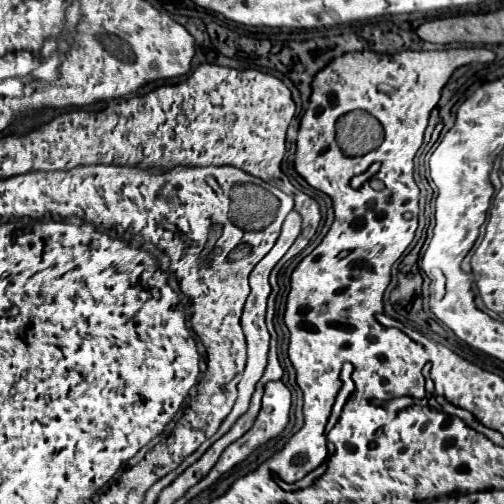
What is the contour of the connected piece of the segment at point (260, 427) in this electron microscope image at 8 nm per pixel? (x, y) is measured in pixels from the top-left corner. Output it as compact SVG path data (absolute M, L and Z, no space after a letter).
M281 380L267 382L267 384L265 384L265 396L263 396L263 408L261 408L255 424L251 426L251 430L245 432L245 436L241 436L241 438L235 440L233 444L229 444L229 448L225 448L225 452L221 454L221 458L217 460L217 464L211 468L211 472L209 472L199 484L195 484L183 498L179 498L179 500L191 500L191 498L195 498L199 492L203 492L205 488L209 488L223 472L227 472L229 468L233 468L237 462L245 460L259 444L267 442L267 440L273 438L273 436L277 436L277 434L287 426L287 422L289 422L289 410L291 410L291 390L289 390Z

